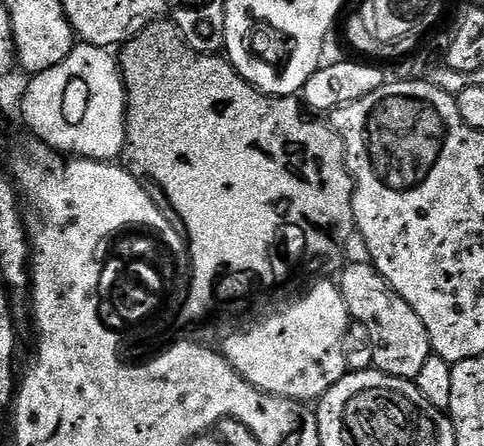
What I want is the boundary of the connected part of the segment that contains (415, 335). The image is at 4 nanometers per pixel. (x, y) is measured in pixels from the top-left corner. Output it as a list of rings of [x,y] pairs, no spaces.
[[[371,262],[364,265],[346,263],[336,282],[344,297],[344,305],[348,305],[351,320],[357,326],[359,323],[370,338],[370,355],[374,358],[373,370],[383,371],[392,377],[417,380],[424,361],[428,361],[432,352],[428,329],[424,329],[424,321],[416,317],[412,305],[408,305],[404,297],[396,294],[392,285],[388,285],[388,281]]]

